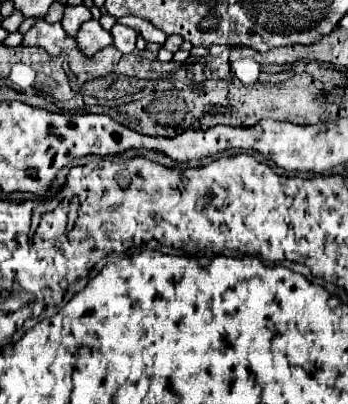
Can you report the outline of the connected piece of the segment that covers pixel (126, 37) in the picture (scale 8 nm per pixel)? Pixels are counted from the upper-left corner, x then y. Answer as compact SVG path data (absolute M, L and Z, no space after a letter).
M117 23L113 29L111 29L111 35L113 35L113 45L121 51L121 53L133 53L135 51L135 39L137 39L137 33L135 29L123 25L123 23Z

